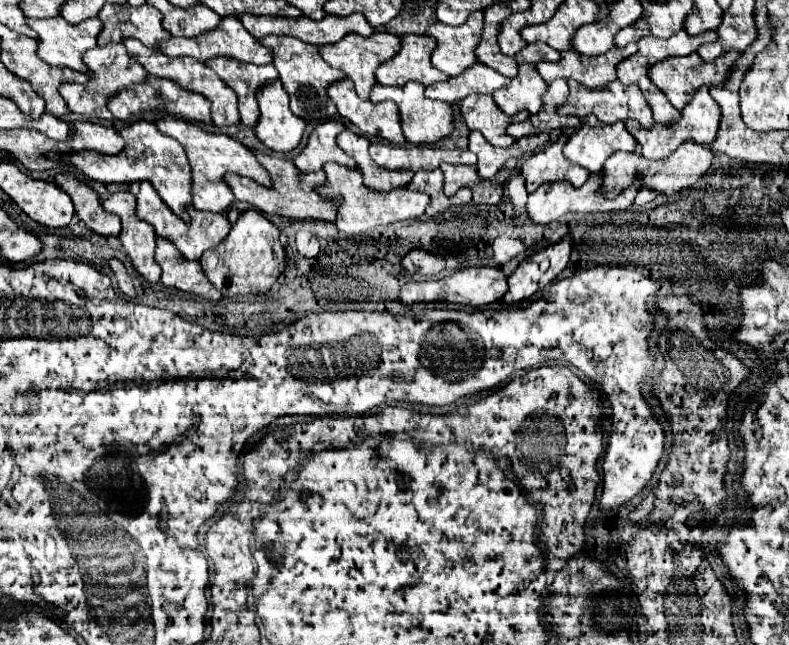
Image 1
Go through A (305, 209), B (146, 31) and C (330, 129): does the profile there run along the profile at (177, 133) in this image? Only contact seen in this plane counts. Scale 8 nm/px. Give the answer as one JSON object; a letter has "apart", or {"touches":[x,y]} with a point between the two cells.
{"A":{"touches":[248,177]},"B":"apart","C":"apart"}

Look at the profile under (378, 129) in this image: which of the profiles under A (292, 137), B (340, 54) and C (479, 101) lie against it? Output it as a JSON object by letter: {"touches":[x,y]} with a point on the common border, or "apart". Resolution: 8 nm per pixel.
{"A":"apart","B":{"touches":[355,89]},"C":"apart"}

